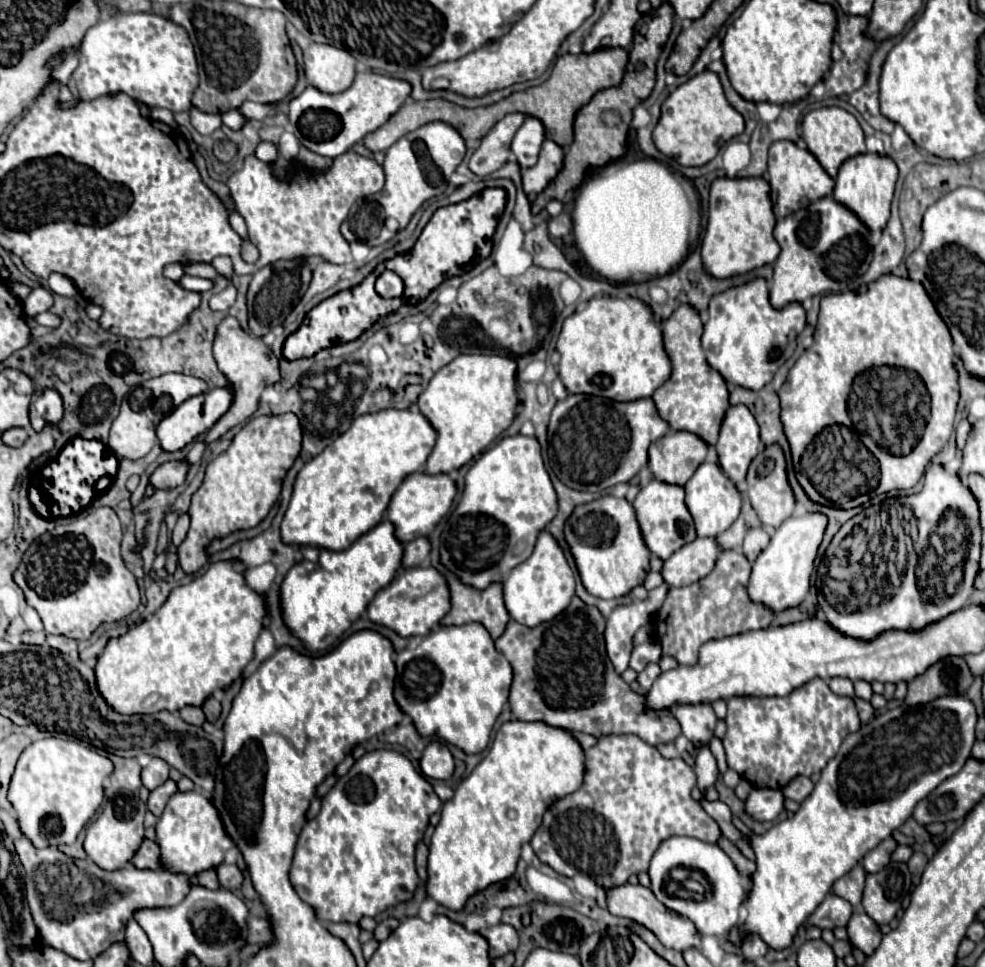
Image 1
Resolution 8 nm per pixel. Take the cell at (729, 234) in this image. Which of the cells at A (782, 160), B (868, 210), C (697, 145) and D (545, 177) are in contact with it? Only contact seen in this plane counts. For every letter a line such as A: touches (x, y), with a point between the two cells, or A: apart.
A: touches (771, 198)
B: apart
C: apart
D: apart

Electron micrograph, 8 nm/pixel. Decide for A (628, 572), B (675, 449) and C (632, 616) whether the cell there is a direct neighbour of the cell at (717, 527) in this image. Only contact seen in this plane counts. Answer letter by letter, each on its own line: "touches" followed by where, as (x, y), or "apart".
A: apart
B: touches (695, 471)
C: apart

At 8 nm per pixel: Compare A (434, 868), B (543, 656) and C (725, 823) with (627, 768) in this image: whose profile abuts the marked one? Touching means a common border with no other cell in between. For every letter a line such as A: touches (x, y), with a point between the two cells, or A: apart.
A: touches (563, 796)
B: touches (629, 733)
C: touches (710, 816)

